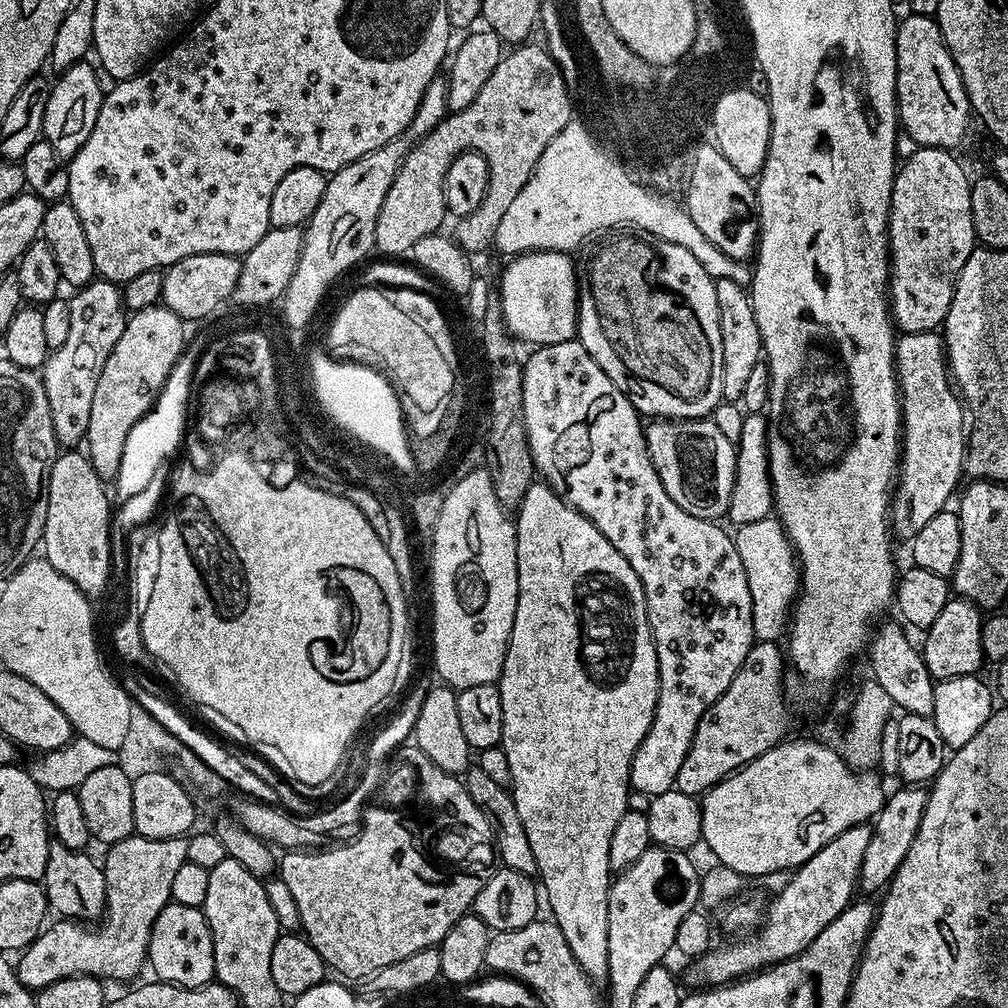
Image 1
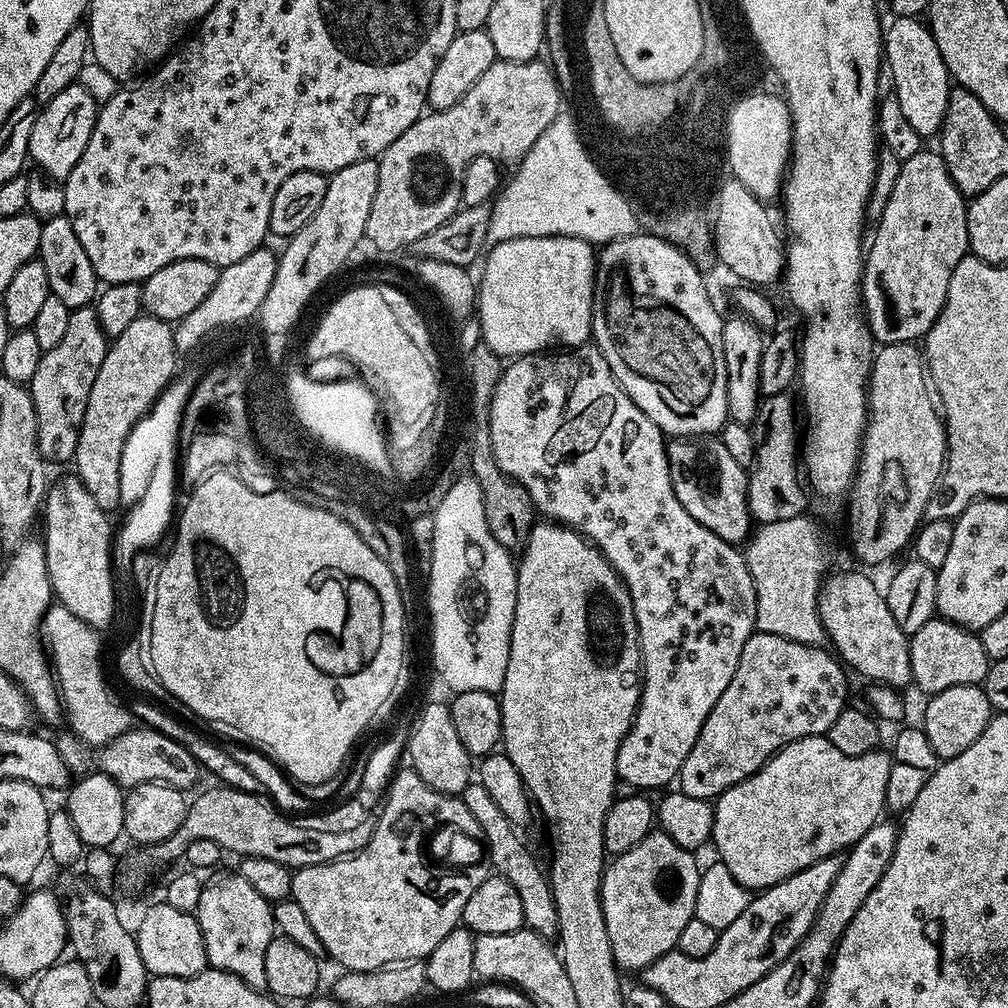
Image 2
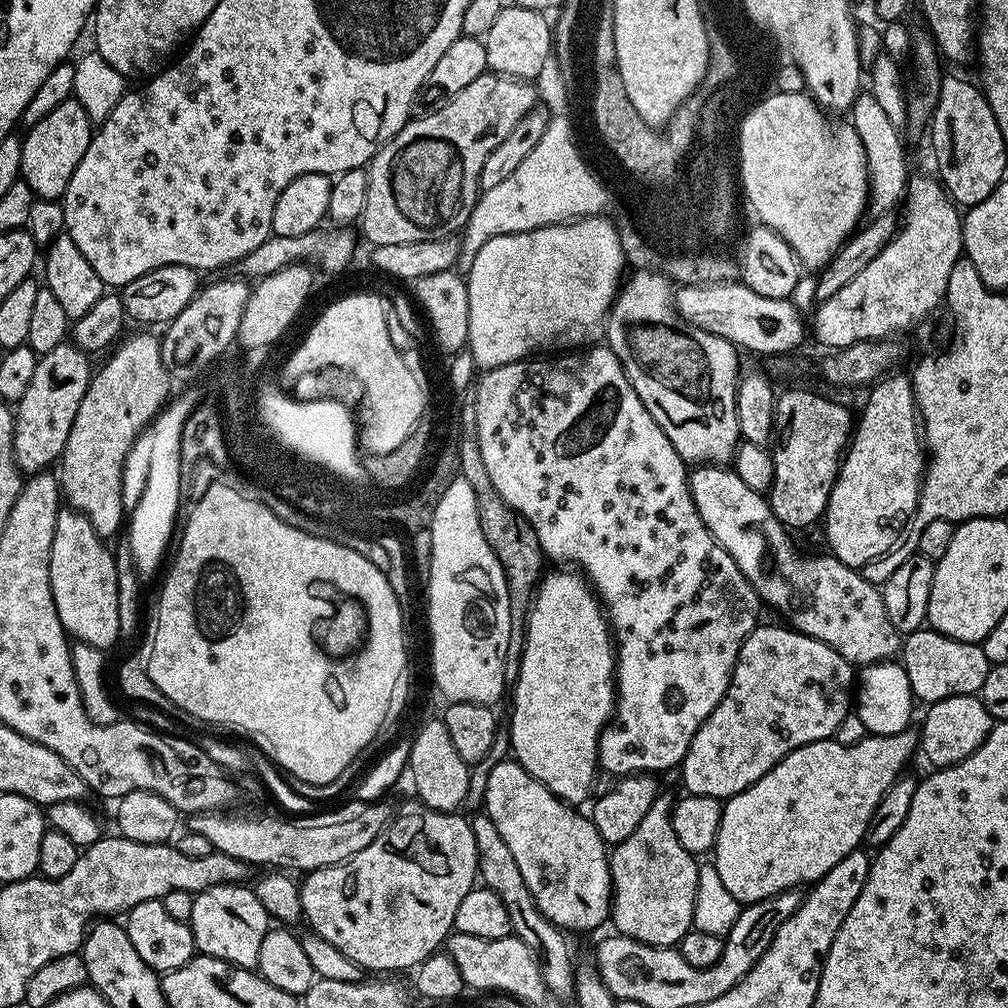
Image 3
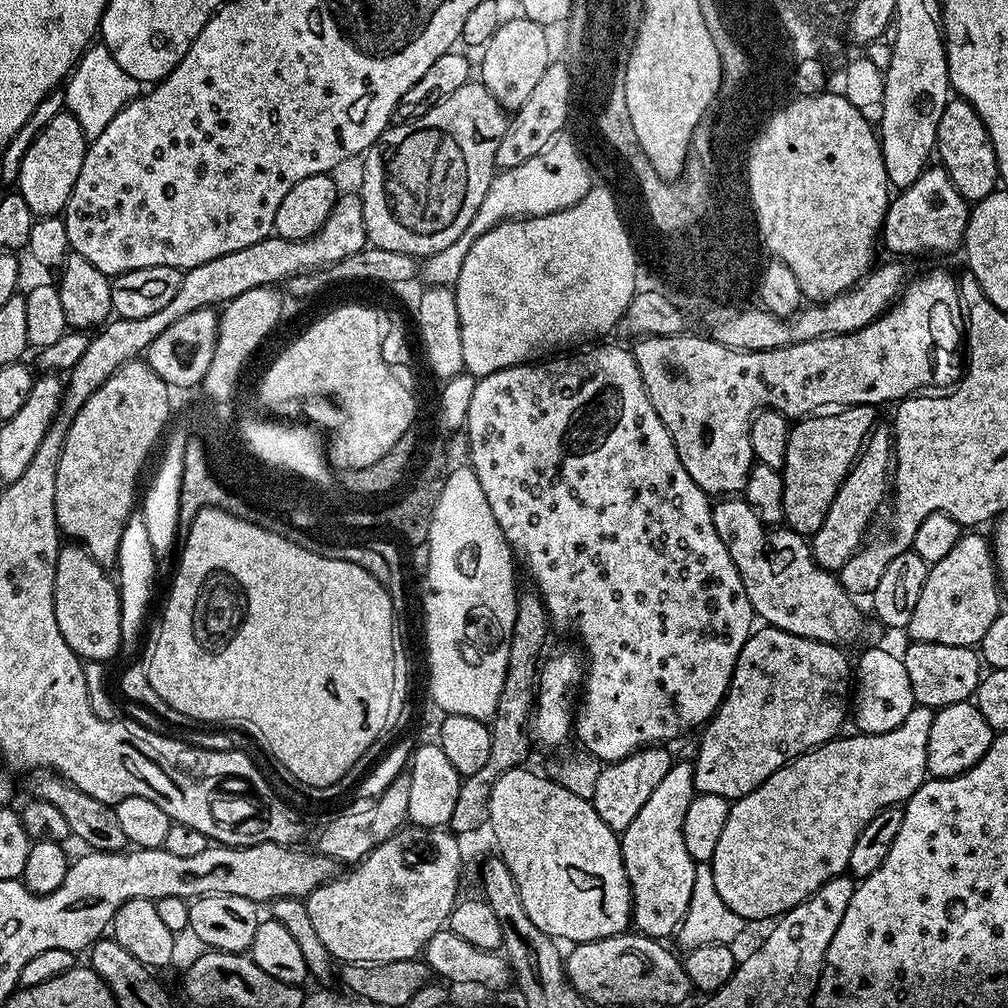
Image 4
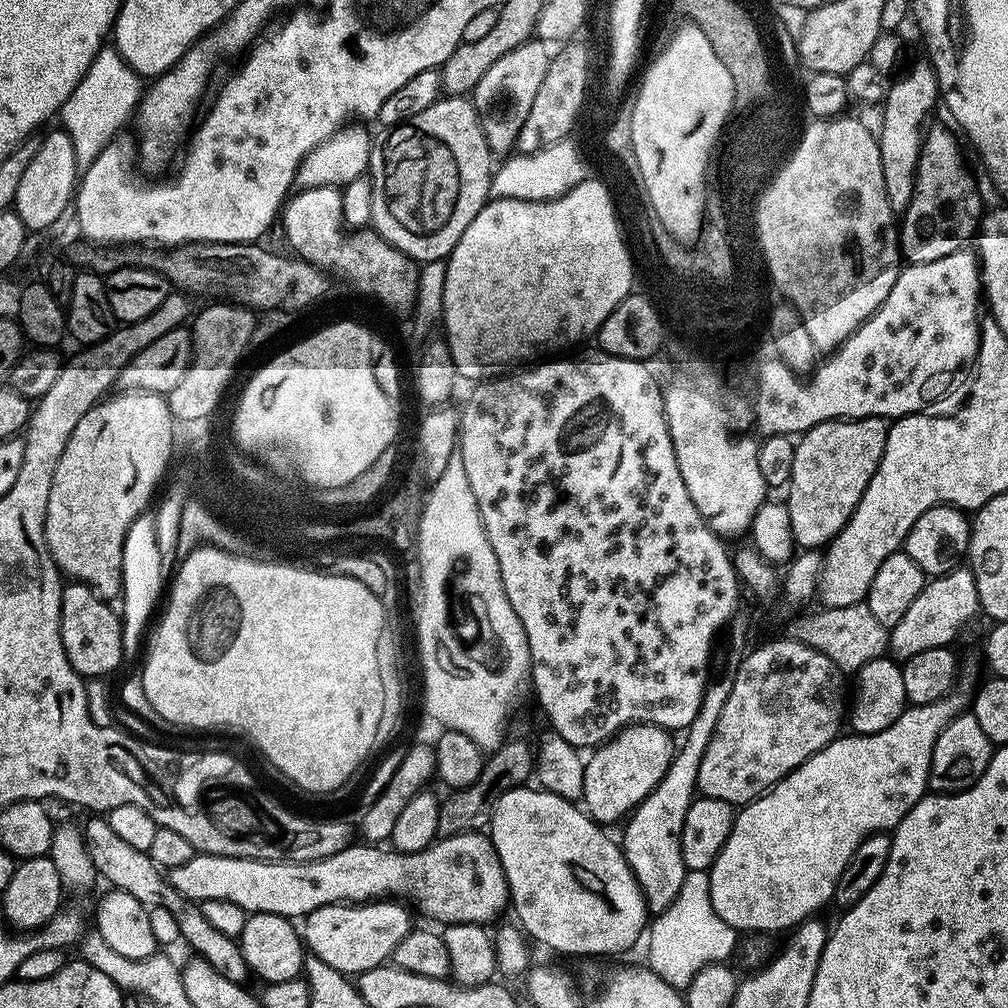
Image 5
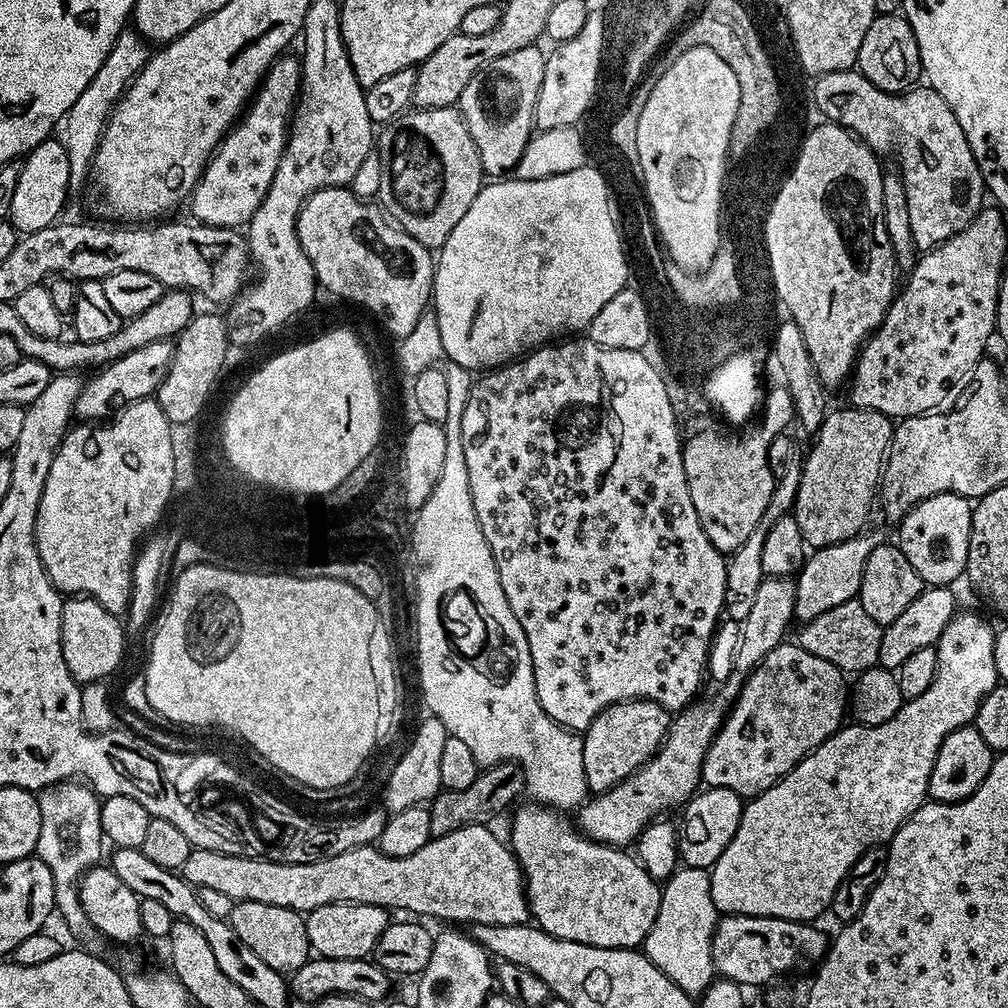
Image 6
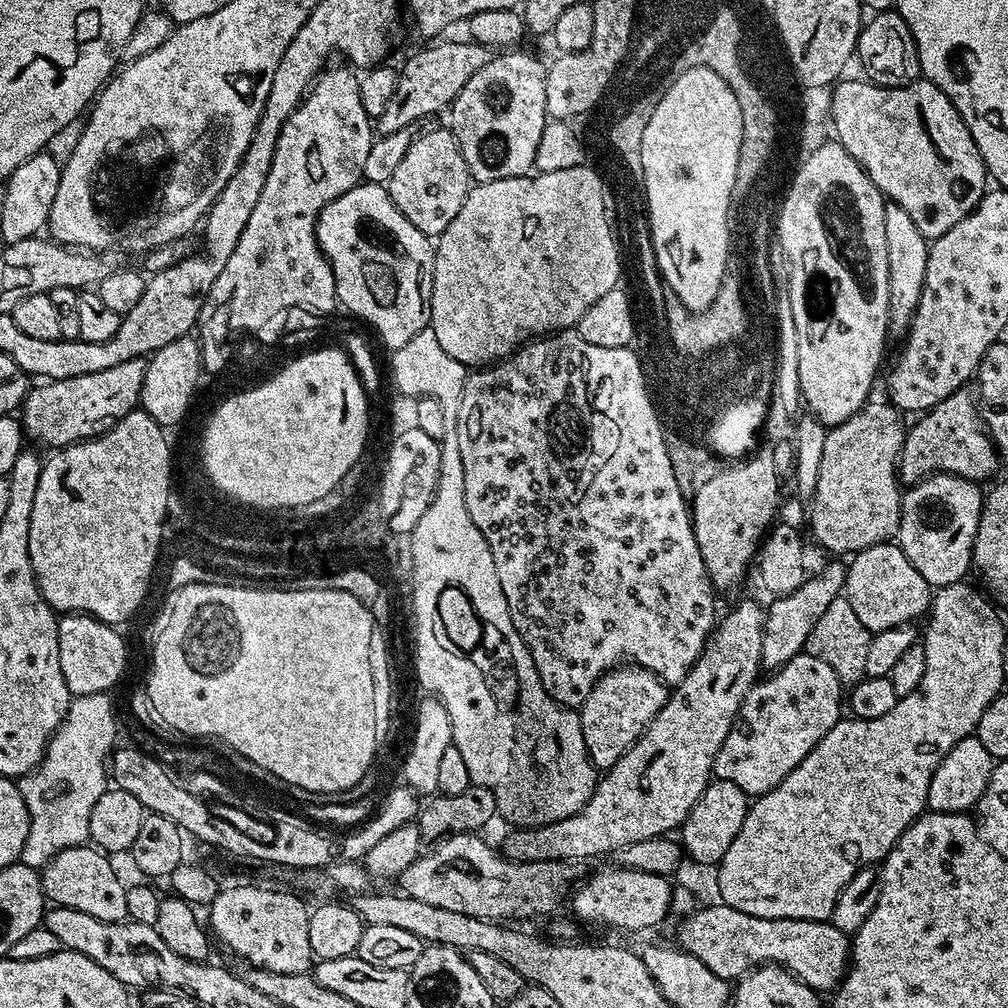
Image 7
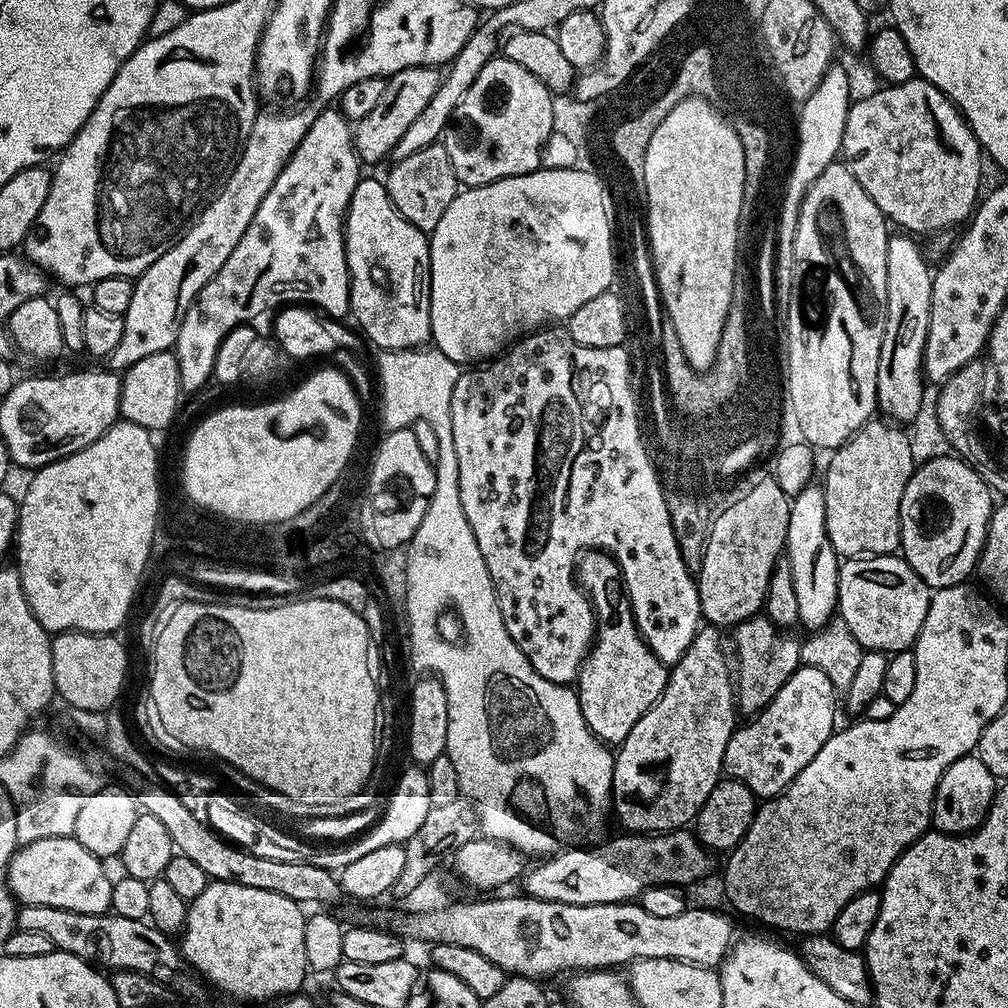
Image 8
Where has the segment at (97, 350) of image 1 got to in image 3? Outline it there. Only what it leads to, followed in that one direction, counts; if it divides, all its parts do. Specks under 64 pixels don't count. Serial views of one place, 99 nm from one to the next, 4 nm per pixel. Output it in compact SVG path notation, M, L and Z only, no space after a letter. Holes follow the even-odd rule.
M65 342L54 346L54 350L43 353L34 366L34 378L26 389L26 394L15 405L14 415L14 458L16 465L24 474L35 474L51 469L59 461L66 450L66 438L70 438L70 426L74 426L74 414L78 414L78 406L82 406L82 398L88 389L88 383L94 375L94 364L91 364L89 353L84 352L76 344Z

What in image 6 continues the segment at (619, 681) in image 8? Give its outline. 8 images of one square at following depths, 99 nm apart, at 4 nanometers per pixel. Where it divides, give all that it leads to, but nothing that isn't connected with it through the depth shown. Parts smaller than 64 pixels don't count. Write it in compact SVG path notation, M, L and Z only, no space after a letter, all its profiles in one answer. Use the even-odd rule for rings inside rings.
M620 700L602 710L582 733L582 766L589 793L609 792L634 774L659 750L668 734L669 709L652 700Z

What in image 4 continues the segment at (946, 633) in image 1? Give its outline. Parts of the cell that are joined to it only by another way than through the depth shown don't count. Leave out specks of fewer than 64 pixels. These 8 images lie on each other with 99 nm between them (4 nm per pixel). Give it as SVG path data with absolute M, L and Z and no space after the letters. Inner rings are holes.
M912 642L902 652L906 675L910 678L910 690L917 705L939 710L963 700L971 701L982 679L982 657L975 647L946 646L934 642Z

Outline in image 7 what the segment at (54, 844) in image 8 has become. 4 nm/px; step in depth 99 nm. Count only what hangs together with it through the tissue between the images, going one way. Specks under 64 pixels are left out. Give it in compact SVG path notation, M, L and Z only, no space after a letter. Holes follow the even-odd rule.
M92 846L64 849L53 857L40 872L40 887L53 905L82 910L102 922L119 924L128 920L126 894L128 888L112 869L109 857Z

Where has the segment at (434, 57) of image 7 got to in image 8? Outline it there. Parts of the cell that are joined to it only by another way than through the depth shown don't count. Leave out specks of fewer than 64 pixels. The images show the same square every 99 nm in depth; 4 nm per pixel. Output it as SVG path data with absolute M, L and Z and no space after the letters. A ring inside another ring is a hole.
M439 67L435 68L407 68L398 74L387 77L384 85L382 98L378 98L378 106L366 114L366 118L355 121L354 124L354 147L356 155L365 165L376 164L379 160L388 160L391 157L394 146L406 134L410 123L422 110L426 110L426 102L434 98L438 90L442 72Z

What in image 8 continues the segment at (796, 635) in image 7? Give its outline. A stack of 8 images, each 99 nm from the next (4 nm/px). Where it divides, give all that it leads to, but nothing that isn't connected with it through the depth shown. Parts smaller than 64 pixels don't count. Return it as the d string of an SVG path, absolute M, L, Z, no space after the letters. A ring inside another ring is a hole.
M757 614L747 621L748 636L740 640L740 653L737 654L737 664L734 664L734 695L741 713L755 714L766 707L782 690L784 683L801 667L801 641L783 640L781 629L772 623L767 615Z

